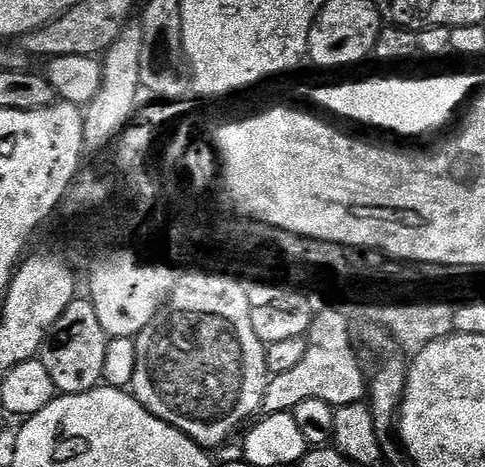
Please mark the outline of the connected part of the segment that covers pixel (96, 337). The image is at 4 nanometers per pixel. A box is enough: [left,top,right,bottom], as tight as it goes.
[40,298,108,396]

